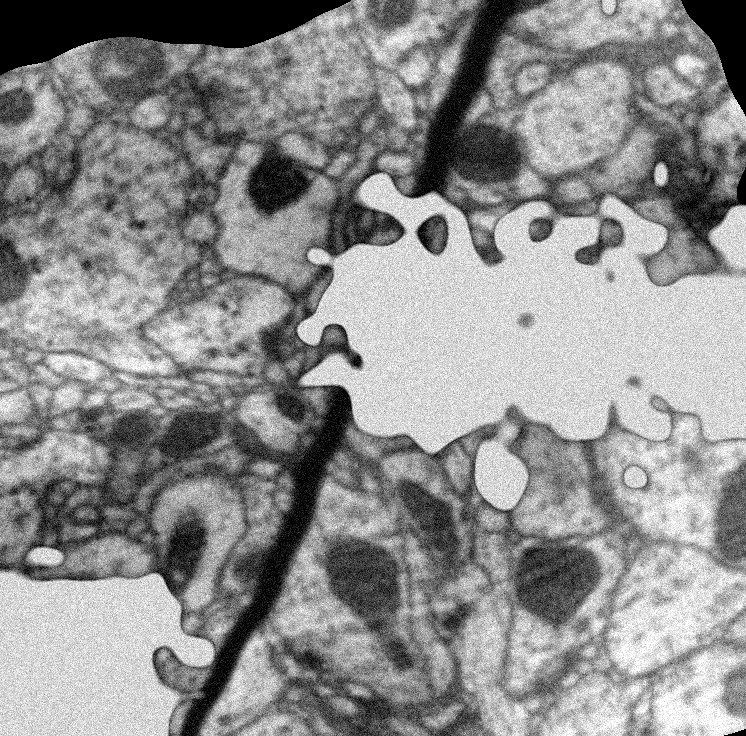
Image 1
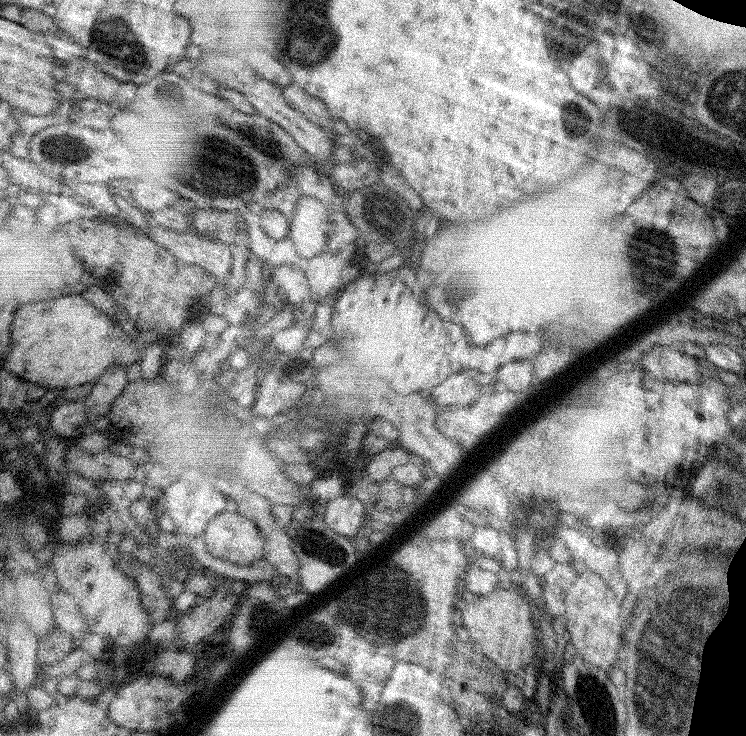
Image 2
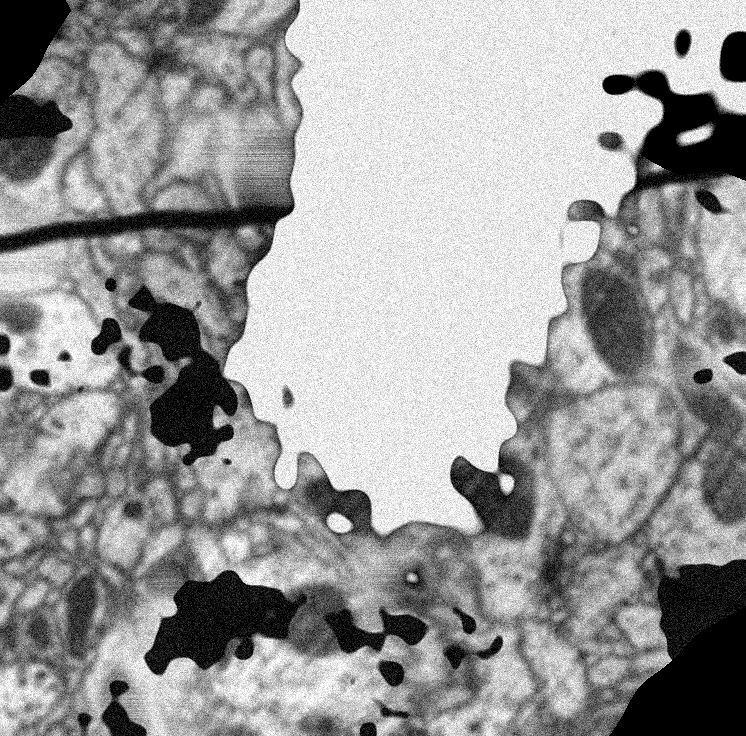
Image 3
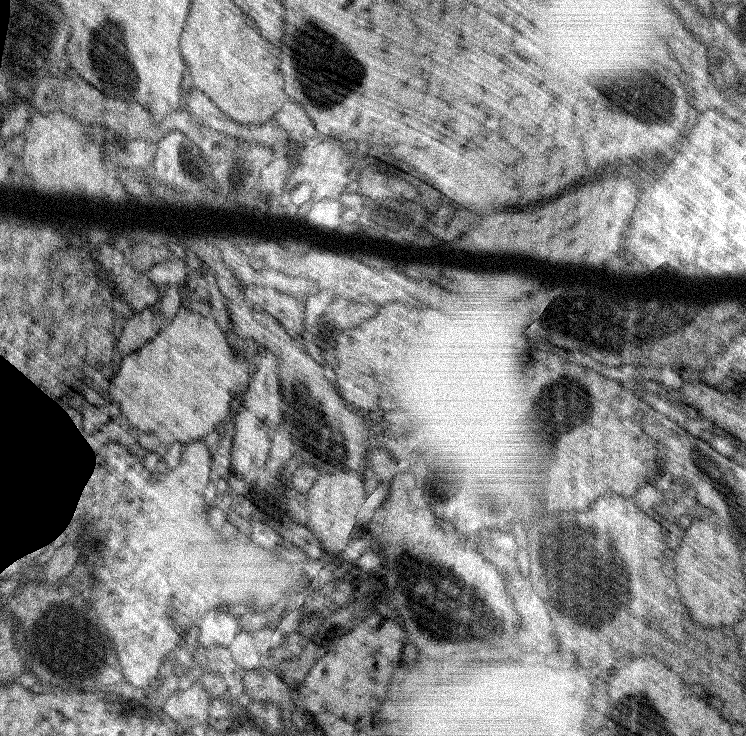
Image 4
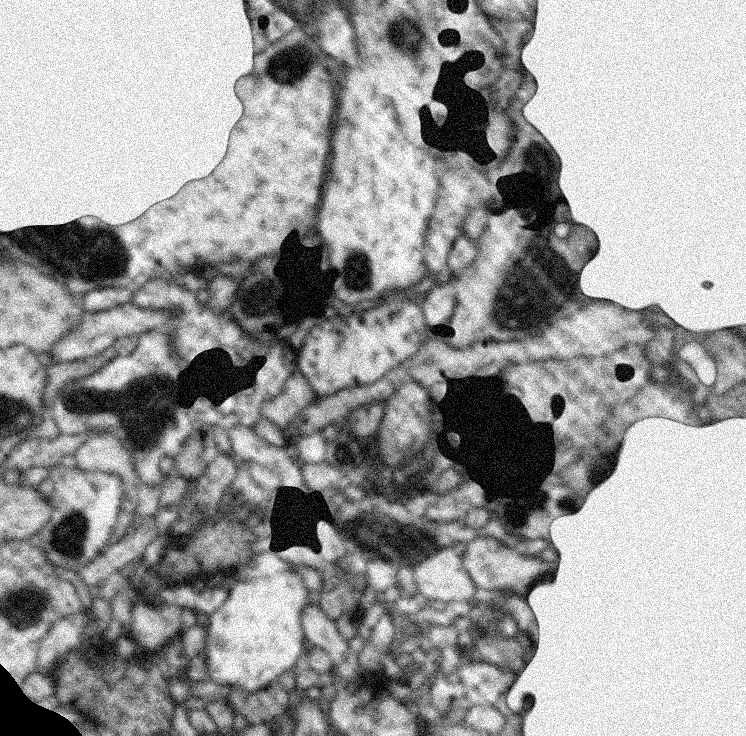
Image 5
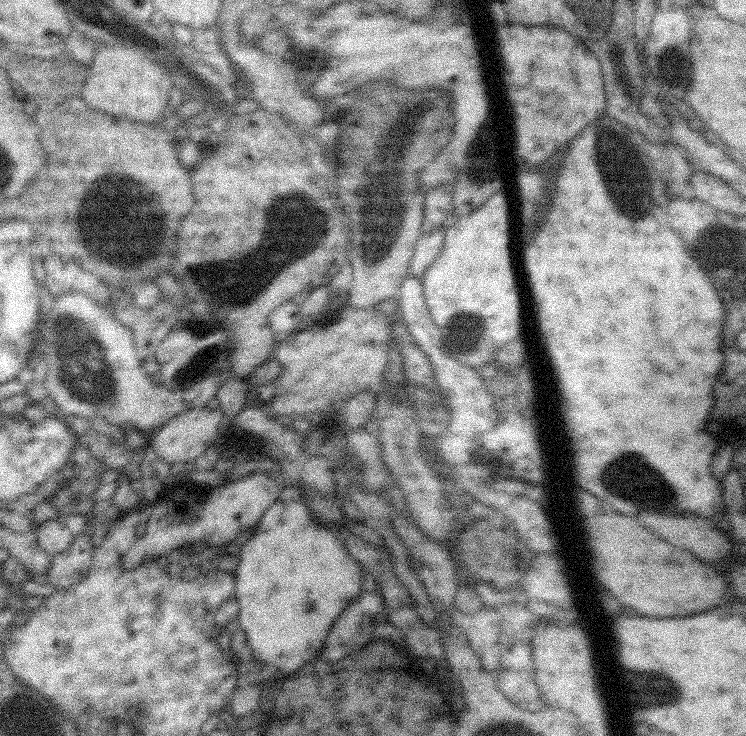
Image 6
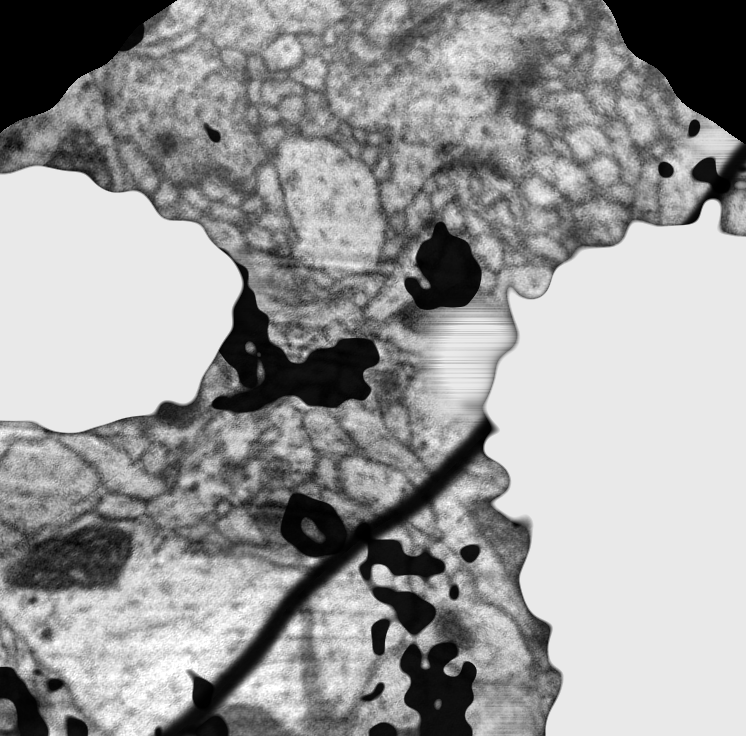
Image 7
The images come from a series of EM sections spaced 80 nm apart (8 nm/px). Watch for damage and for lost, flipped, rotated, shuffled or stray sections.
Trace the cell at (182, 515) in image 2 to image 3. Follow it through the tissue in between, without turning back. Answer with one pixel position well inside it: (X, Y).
(120, 535)

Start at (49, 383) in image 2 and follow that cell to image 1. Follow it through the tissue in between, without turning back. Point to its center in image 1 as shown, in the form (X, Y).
(273, 219)

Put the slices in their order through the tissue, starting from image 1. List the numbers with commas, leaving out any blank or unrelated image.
1, 3, 6, 4, 7, 5, 2

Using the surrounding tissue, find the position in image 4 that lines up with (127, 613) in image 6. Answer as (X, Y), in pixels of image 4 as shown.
(179, 566)

